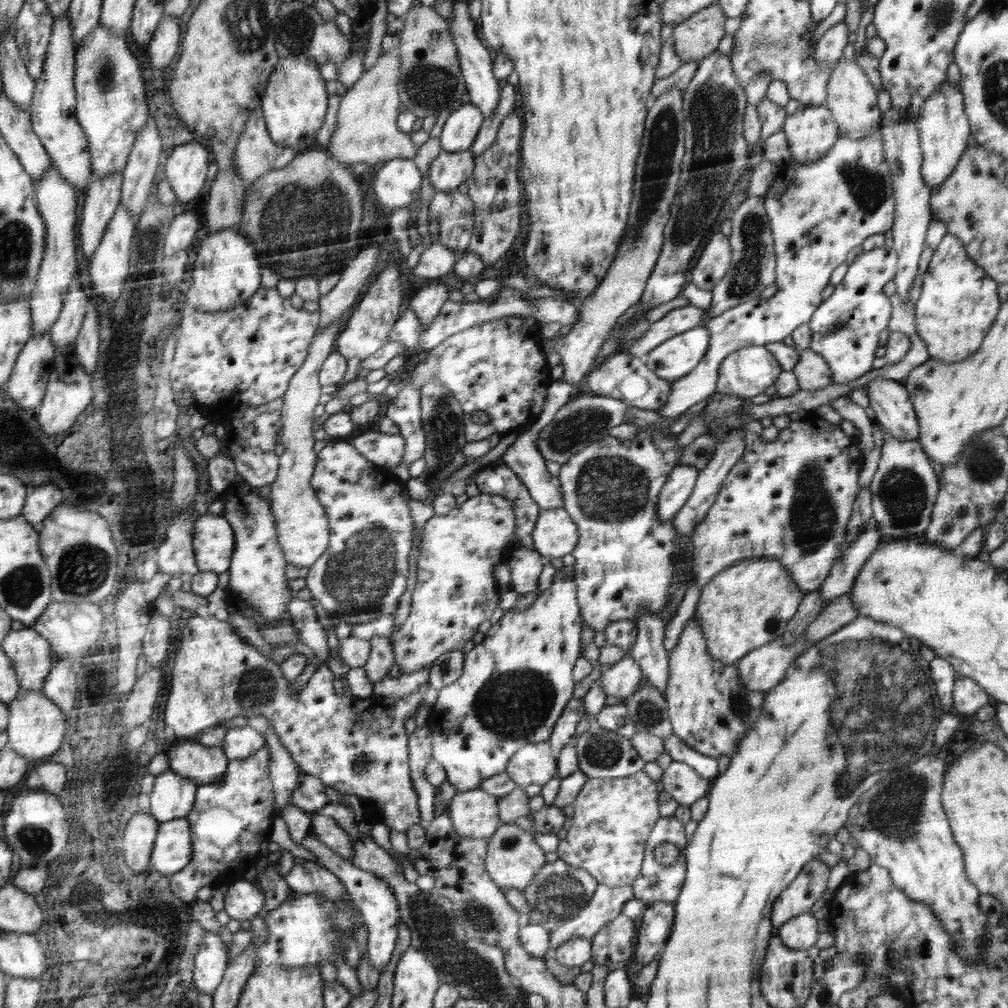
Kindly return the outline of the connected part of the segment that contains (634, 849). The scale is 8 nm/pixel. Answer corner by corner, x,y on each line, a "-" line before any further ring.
645,770
636,772
626,778
588,779
576,800
571,804
574,809
572,826
566,837
560,840
558,858
575,867
587,870
599,883
614,886
624,884
631,886
641,871
644,849
652,827
661,817
659,798
660,782

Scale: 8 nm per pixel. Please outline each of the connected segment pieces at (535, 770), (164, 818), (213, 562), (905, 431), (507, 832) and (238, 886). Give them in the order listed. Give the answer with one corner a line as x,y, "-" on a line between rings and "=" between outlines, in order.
549,741
524,745
505,771
518,787
545,785
557,774
560,758
552,754
=
172,769
155,777
149,794
150,812
161,823
188,818
194,810
199,785
=
196,516
193,531
195,563
200,571
226,572
232,562
234,530
226,518
=
876,378
865,384
874,420
899,439
918,438
918,421
908,391
899,381
=
514,822
501,825
501,828
488,838
488,842
485,866
493,881
504,893
505,888
524,890
535,879
537,872
547,863
544,862
544,850
532,840
530,834
526,834
=
236,879
229,882
224,904
230,918
239,921
252,920
264,906
264,892
252,881

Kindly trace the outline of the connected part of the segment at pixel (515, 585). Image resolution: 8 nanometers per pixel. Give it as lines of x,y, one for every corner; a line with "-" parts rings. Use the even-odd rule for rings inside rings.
521,547
507,562
511,572
511,588
520,595
534,591
539,585
544,562
538,551

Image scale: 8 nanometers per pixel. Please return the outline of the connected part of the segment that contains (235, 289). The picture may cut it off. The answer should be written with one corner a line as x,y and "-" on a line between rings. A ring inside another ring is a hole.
232,228
210,233
196,248
193,266
193,285
186,294
188,306
204,313
229,310
244,302
260,289
260,266
256,250
246,238
242,238

